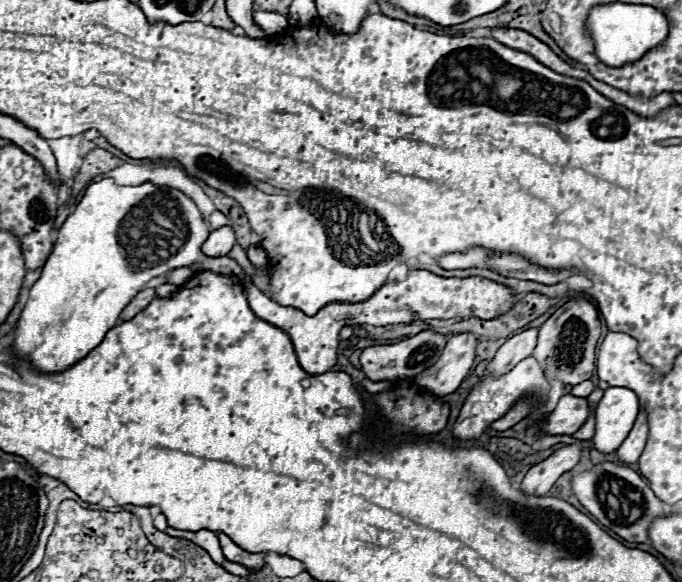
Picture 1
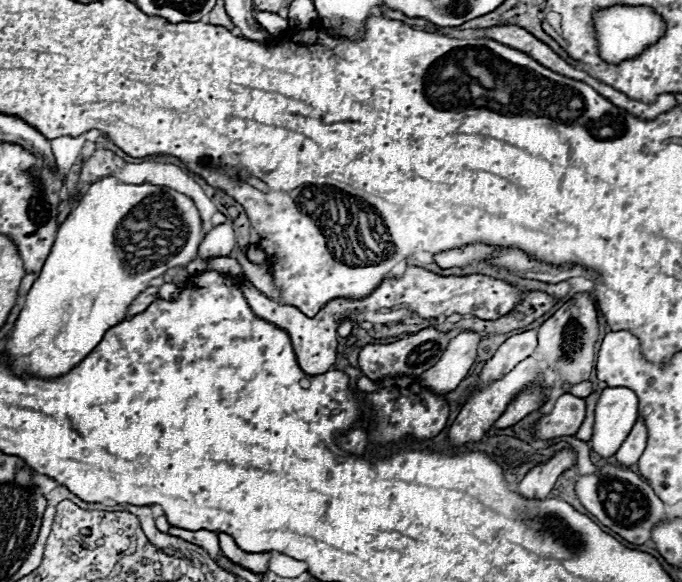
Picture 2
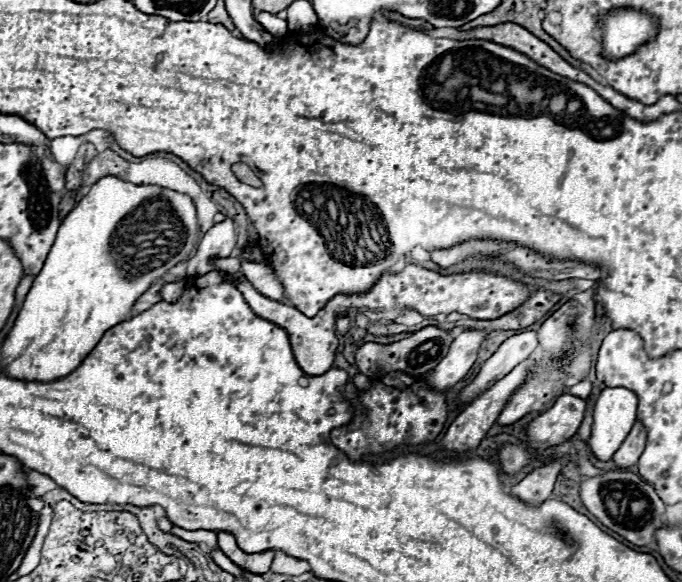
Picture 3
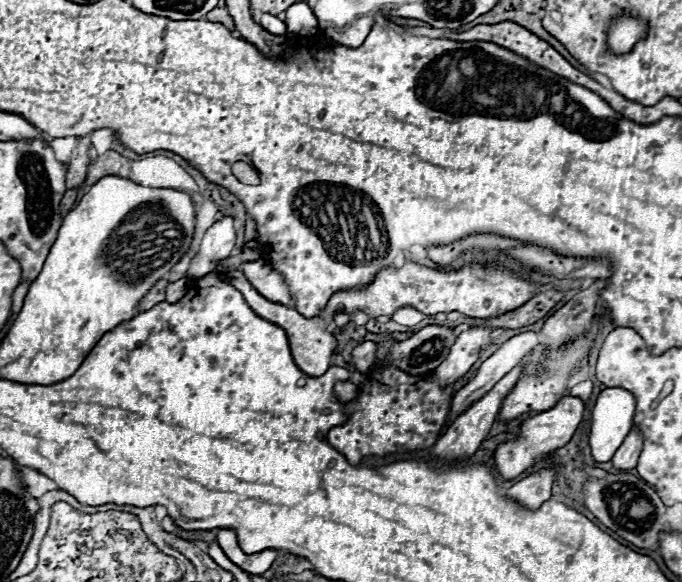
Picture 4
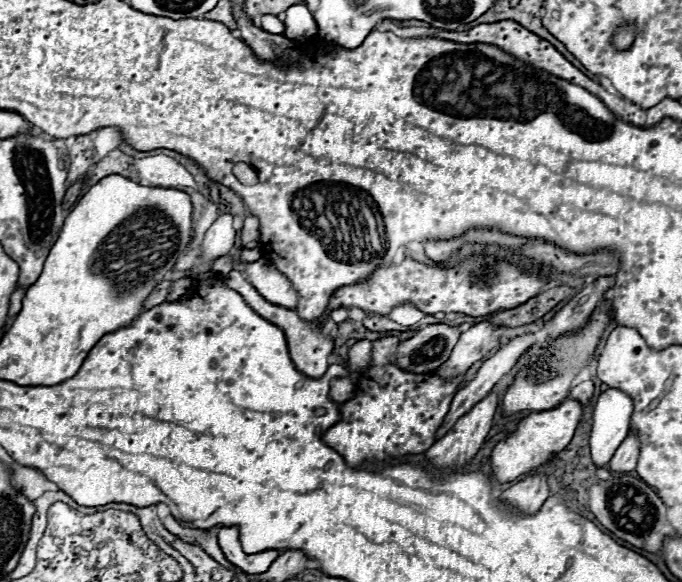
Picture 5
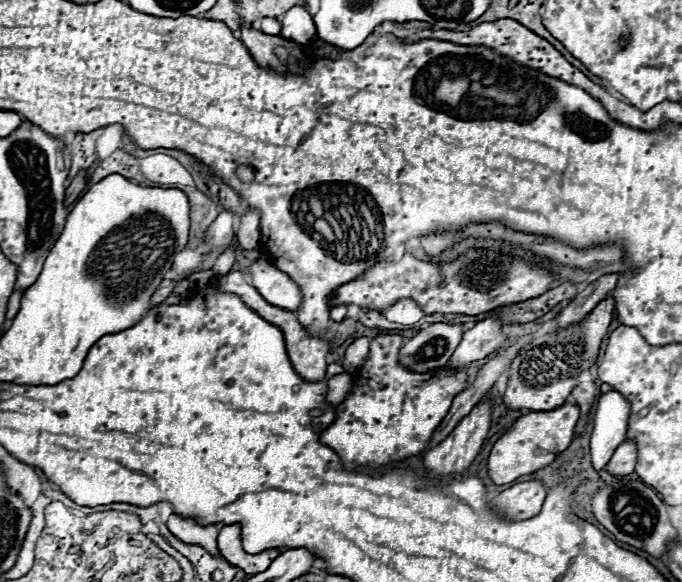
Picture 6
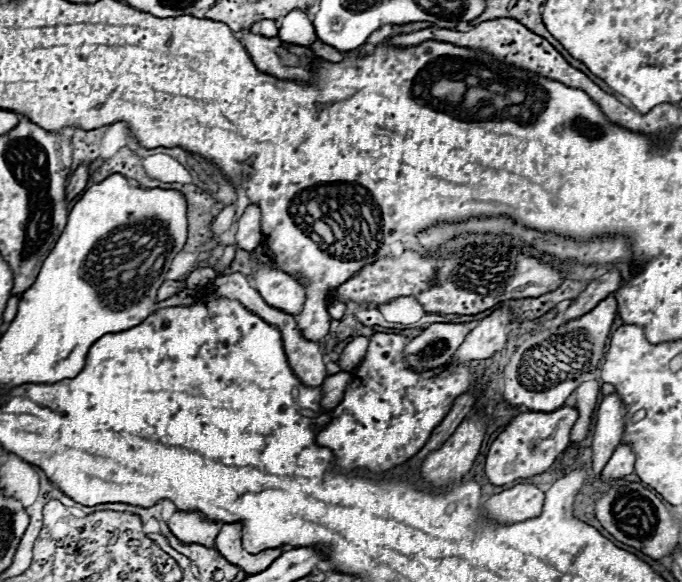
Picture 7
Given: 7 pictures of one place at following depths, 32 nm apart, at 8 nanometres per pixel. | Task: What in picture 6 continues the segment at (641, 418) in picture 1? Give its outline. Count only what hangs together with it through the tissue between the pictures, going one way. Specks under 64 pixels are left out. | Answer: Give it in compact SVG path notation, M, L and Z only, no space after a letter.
M624 440L616 448L616 452L614 452L612 460L608 462L606 470L612 476L626 476L626 474L634 472L634 466L636 466L636 442L634 440Z

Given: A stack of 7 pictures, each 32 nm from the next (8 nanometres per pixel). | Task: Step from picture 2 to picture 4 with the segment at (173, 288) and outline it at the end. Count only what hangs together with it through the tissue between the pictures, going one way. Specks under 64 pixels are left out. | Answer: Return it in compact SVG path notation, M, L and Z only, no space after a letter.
M182 278L182 280L170 282L170 284L166 286L166 300L168 300L168 302L180 300L180 296L184 296L184 292L186 292L188 282L190 282L190 278Z

